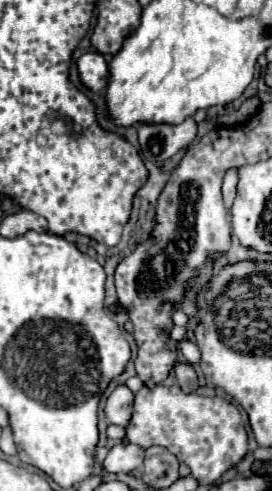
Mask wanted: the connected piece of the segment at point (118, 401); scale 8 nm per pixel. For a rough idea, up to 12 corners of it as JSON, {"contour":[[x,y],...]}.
{"contour":[[121,384],[105,404],[109,424],[127,426],[133,392]]}

